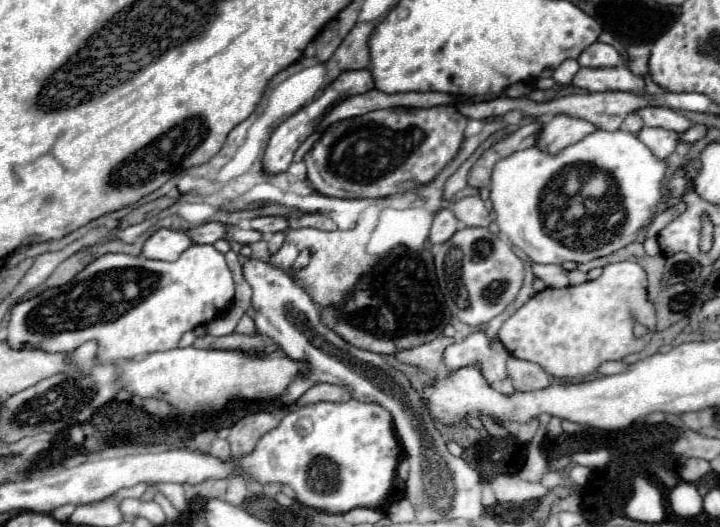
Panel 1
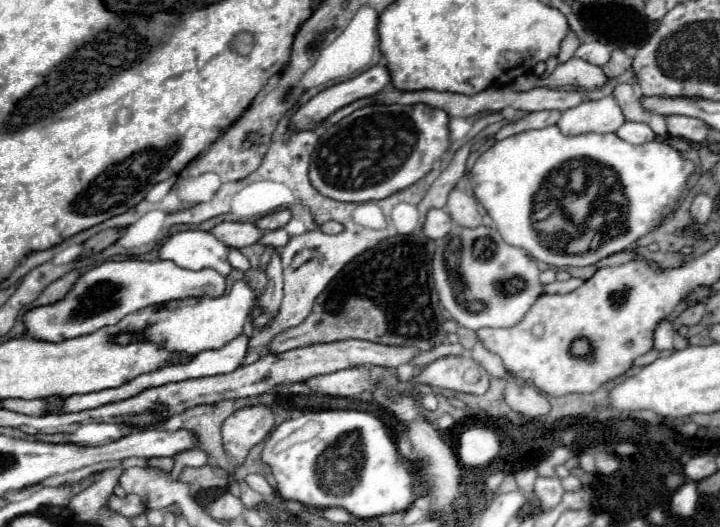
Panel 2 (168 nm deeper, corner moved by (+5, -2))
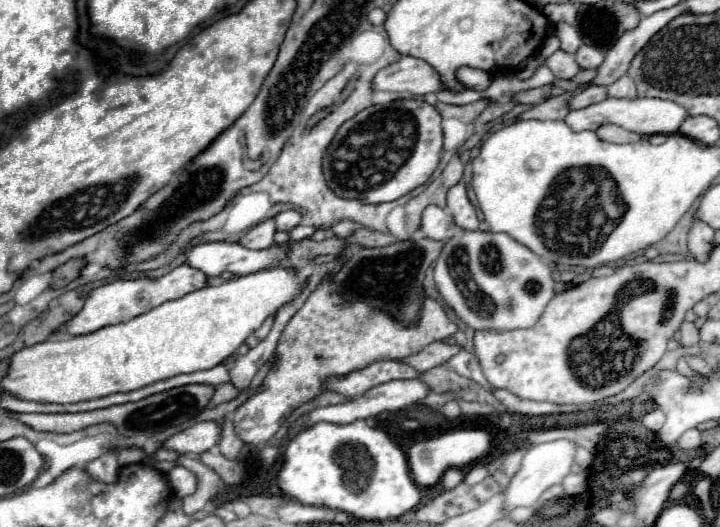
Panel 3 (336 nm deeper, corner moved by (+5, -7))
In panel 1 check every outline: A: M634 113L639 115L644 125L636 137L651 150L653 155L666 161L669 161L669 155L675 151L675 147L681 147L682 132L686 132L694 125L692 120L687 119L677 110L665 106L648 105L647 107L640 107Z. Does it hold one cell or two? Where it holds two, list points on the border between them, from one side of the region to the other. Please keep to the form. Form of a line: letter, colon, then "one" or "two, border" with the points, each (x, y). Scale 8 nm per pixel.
A: two, border (644, 126), (661, 127), (681, 132)

